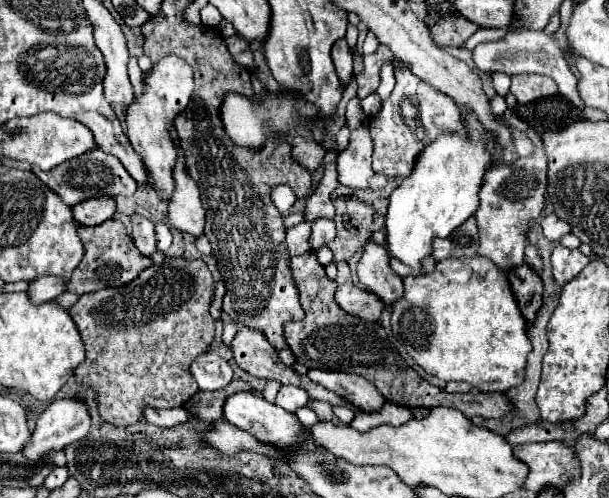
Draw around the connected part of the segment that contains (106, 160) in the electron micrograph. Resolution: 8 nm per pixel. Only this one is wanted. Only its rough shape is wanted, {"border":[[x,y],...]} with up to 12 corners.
{"border":[[100,148],[32,172],[68,206],[132,196],[138,182]]}

